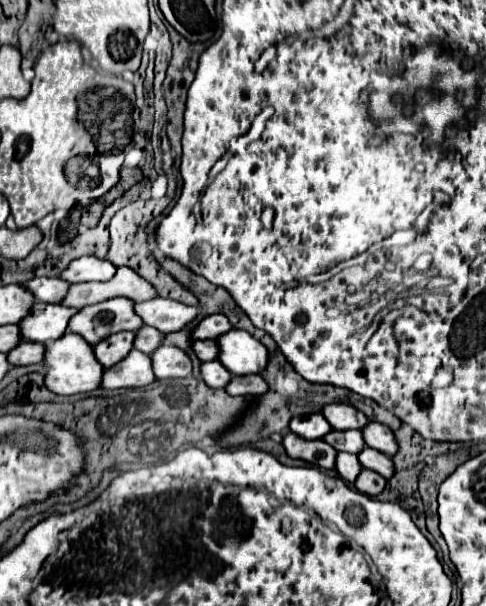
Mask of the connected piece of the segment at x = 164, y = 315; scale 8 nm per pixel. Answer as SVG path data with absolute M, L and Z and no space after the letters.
M153 298L135 304L137 316L141 316L145 326L153 326L159 332L177 332L197 316L197 306L187 306L171 298Z

